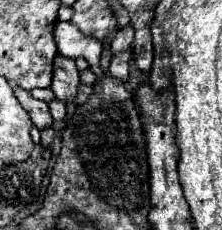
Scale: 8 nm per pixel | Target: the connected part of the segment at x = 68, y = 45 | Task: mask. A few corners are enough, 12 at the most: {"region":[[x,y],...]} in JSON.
{"region":[[59,22],[55,42],[61,56],[85,58],[98,79],[101,42]]}

